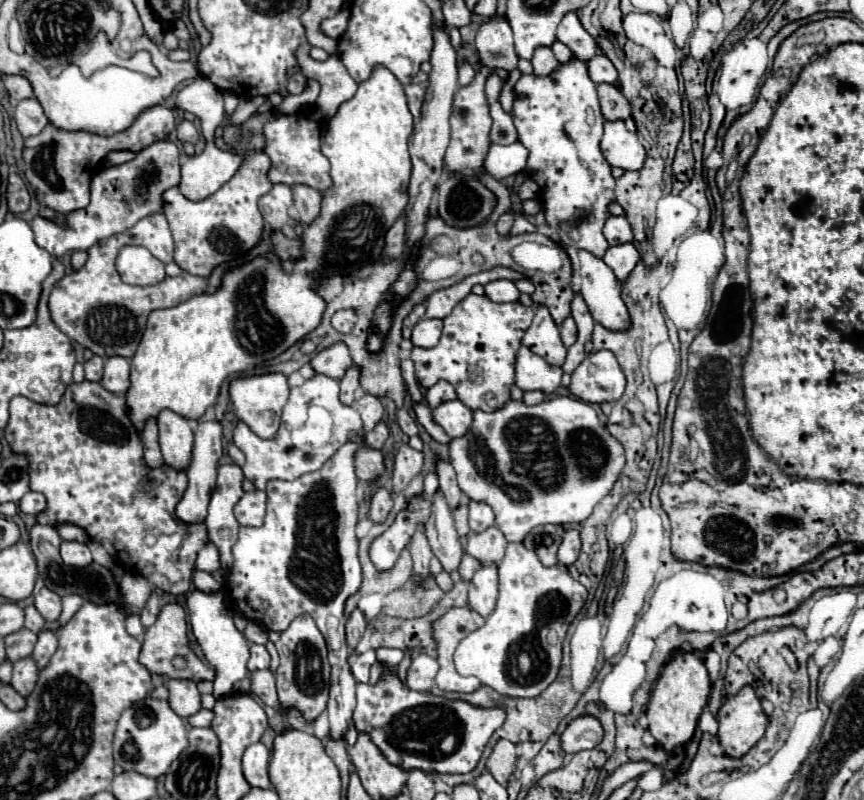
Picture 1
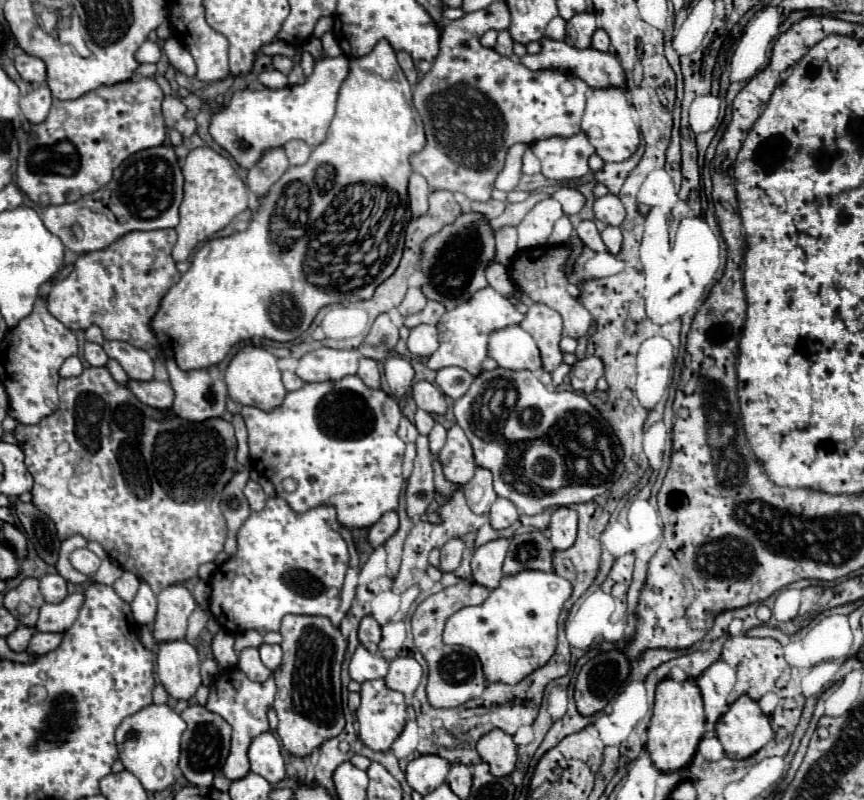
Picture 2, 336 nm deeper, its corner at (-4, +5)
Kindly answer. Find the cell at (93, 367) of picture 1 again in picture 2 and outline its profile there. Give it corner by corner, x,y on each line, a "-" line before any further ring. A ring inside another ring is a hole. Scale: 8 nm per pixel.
85,343
85,361
93,367
103,367
107,363
107,353
97,343

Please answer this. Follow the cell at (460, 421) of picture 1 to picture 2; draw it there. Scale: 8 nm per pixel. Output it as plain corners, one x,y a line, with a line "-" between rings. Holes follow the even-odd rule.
419,381
413,385
413,399
417,403
419,409
433,413
433,415
443,415
447,411
447,403
445,403
445,395
439,387
431,385
429,381

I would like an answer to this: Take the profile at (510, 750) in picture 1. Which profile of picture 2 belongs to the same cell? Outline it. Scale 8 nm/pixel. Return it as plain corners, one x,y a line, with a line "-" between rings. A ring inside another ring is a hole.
493,729
483,735
477,743
477,753
481,761
489,763
491,773
497,777
509,775
515,769
517,745
513,743
513,737
501,729

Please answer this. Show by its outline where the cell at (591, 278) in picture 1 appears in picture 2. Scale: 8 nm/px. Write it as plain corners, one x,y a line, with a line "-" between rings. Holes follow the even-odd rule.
581,221
579,225
577,225
577,235
581,237
581,241
589,247
589,249
593,249
593,251
605,251
605,243
601,241
601,235
599,235
599,231
597,231
597,227
595,227
595,223
593,221

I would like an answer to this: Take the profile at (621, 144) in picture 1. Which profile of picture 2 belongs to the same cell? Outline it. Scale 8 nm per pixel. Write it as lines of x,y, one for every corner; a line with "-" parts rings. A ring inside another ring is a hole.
605,87
591,91
591,95
587,97
581,131
587,135
589,143
595,147
595,153
603,161
625,161
639,147
639,127
633,121
633,107
621,87

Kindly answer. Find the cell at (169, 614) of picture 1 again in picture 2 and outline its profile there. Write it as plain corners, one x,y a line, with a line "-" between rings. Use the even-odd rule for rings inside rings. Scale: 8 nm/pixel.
167,587
157,595
157,617
153,625
155,641
185,639
187,619
195,609
195,599
187,587

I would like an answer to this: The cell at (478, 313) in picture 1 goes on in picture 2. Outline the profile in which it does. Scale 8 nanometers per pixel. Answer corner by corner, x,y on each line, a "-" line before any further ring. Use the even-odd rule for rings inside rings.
485,287
481,291
477,291
467,303
459,305
453,311
445,311
441,321
437,323
439,329
439,349
429,357
429,369
443,369
449,365
455,367
463,367
467,369
471,375
479,375
481,373
481,363
487,357
487,337
491,331
507,327
507,325
515,325
523,321
523,313
515,311
515,307
503,297
499,295
493,287

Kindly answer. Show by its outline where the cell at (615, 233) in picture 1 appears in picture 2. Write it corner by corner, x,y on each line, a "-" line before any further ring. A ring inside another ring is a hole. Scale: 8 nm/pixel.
607,193
605,197
595,199
593,213
595,213
595,219
603,221
605,225
621,225
623,219
625,219
623,203
619,201
619,197
615,197
611,193

